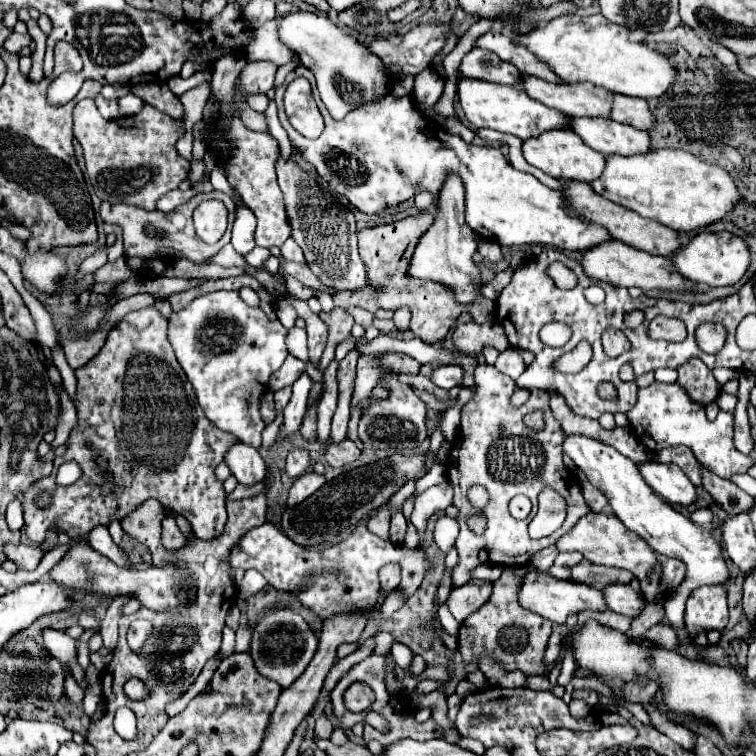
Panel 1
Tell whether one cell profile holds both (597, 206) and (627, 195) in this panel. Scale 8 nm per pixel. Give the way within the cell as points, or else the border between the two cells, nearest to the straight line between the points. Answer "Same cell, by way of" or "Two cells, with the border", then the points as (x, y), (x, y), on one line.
Two cells, with the border (591, 184), (593, 191), (602, 195), (605, 199), (618, 203), (627, 209), (631, 209), (631, 211), (636, 211), (645, 219), (658, 221)

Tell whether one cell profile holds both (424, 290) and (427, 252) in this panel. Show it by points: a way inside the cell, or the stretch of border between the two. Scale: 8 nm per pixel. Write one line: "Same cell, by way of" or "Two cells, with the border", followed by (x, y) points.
Two cells, with the border (434, 218), (429, 230), (417, 243), (407, 275), (410, 278), (440, 283), (444, 288), (449, 288), (453, 292), (455, 299), (459, 303)

